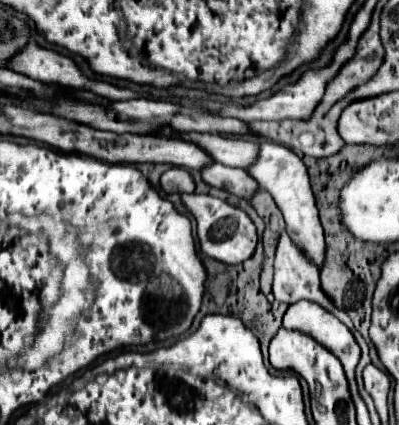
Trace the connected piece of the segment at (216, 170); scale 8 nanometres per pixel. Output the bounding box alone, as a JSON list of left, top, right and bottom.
[201,162,259,200]

